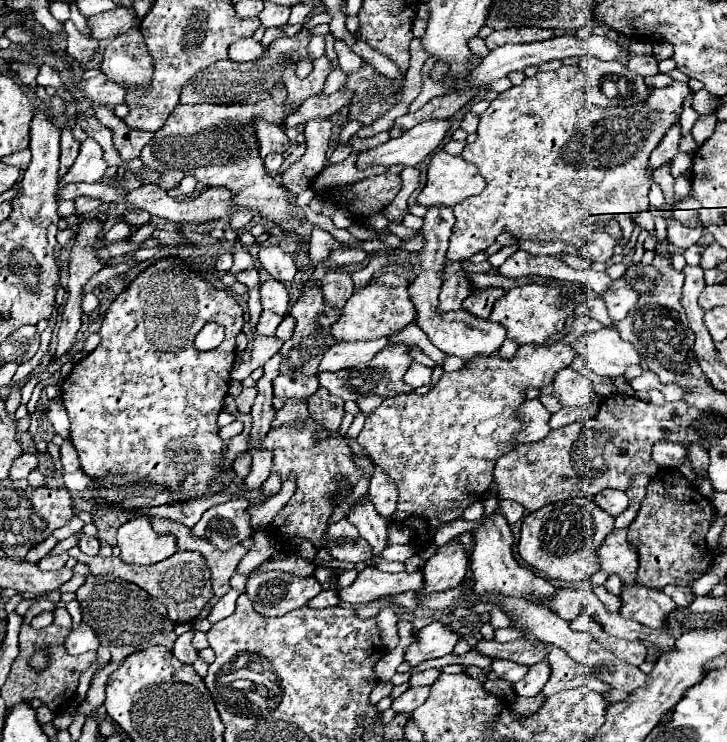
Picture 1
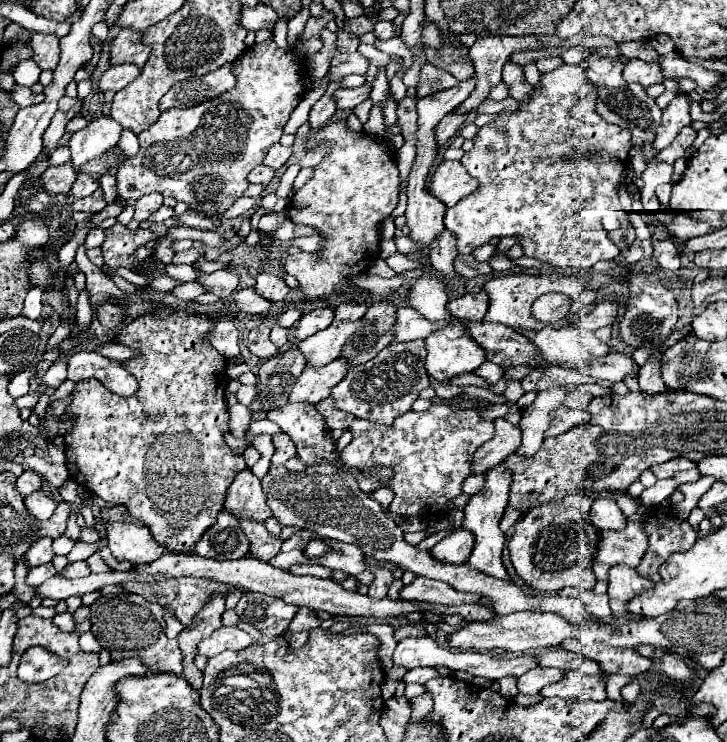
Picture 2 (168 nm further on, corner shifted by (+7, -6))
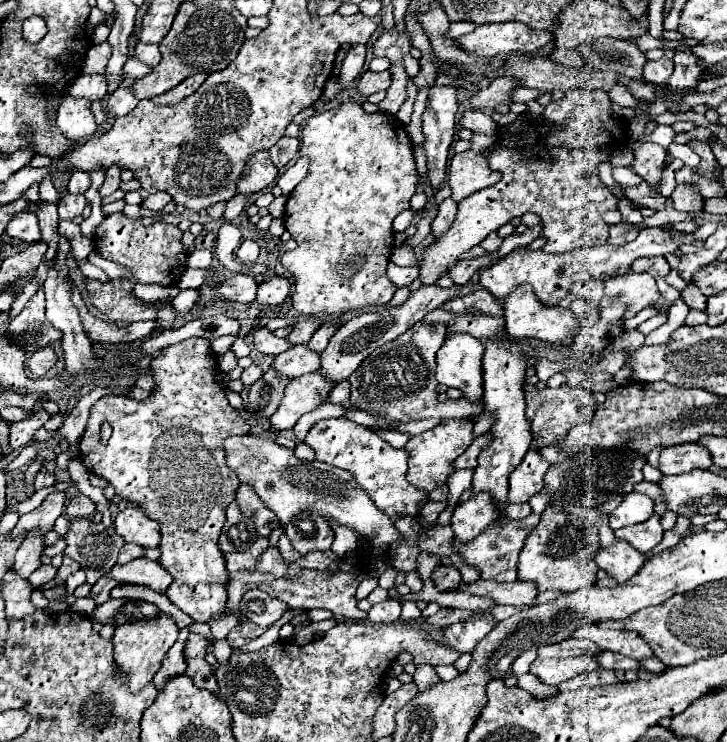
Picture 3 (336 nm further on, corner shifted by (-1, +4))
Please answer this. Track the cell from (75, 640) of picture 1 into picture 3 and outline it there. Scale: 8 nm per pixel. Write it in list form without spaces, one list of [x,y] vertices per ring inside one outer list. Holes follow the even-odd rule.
[[[102,576],[94,586],[92,586],[92,598],[94,598],[94,602],[100,606],[100,604],[104,604],[108,598],[110,598],[110,590],[114,588],[114,586],[118,586],[120,584],[120,580],[116,580],[116,578],[110,578],[110,576]]]

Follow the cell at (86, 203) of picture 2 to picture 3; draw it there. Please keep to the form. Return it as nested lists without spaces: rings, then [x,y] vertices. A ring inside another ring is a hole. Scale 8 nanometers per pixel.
[[[116,164],[106,170],[106,180],[104,180],[102,188],[100,188],[100,196],[108,196],[114,190],[118,190],[118,186],[120,186],[120,170],[122,168],[116,168]]]

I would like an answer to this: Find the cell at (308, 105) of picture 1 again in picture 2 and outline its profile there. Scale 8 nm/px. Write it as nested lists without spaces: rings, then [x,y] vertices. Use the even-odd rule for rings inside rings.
[[[360,86],[360,88],[352,88],[352,90],[336,90],[332,94],[332,100],[336,102],[338,108],[356,108],[360,102],[364,102],[370,96],[370,88],[368,86]]]

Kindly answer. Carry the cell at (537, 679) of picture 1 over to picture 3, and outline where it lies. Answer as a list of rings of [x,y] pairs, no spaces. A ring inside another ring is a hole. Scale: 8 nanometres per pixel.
[[[580,656],[580,658],[552,658],[552,660],[542,660],[536,658],[530,666],[530,672],[538,676],[544,684],[554,684],[558,686],[564,680],[570,680],[578,674],[592,672],[600,668],[600,664],[590,658],[590,656]]]

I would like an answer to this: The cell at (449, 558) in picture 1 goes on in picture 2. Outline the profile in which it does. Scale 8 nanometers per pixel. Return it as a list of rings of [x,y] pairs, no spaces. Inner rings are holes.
[[[458,528],[452,534],[448,534],[446,538],[442,538],[432,550],[432,558],[444,562],[444,564],[466,564],[468,556],[472,552],[474,546],[474,538],[472,534],[468,534],[468,530]]]

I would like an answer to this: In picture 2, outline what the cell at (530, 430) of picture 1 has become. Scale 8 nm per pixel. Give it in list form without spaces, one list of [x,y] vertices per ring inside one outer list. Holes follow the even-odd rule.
[[[498,418],[494,422],[494,428],[496,428],[494,438],[482,444],[474,454],[474,464],[472,464],[474,474],[482,474],[490,466],[498,466],[508,454],[516,452],[522,442],[522,430],[510,424],[506,418]]]

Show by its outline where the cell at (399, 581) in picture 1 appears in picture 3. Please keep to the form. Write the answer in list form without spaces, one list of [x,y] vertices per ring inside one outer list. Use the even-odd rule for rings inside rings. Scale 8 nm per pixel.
[[[480,578],[478,582],[474,582],[470,586],[462,584],[458,590],[464,590],[464,592],[476,594],[476,596],[494,598],[496,604],[512,604],[512,606],[520,606],[520,608],[532,606],[536,596],[538,596],[536,584],[522,582],[522,580],[516,580],[512,584],[500,584],[494,580],[482,580]]]

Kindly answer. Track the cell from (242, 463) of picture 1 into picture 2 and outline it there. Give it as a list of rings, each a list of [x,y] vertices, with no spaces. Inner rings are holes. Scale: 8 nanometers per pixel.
[[[244,468],[240,470],[240,474],[236,474],[234,482],[226,492],[224,510],[232,512],[234,516],[252,518],[258,522],[264,522],[272,514],[268,510],[260,480],[252,474],[250,468]]]

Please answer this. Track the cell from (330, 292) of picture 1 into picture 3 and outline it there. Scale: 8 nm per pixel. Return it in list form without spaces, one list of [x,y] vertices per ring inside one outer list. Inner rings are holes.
[[[314,318],[300,320],[298,324],[294,324],[294,330],[288,334],[290,344],[306,344],[312,338],[312,334],[318,330],[318,326],[320,326],[320,320],[314,320]]]

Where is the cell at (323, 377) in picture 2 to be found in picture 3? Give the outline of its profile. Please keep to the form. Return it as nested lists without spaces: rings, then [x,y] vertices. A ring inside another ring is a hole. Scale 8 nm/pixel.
[[[312,372],[308,376],[298,376],[288,382],[284,398],[280,400],[278,410],[270,416],[270,424],[274,430],[292,430],[298,418],[320,404],[326,402],[330,390],[334,384],[330,384],[326,378],[322,378],[320,372]]]

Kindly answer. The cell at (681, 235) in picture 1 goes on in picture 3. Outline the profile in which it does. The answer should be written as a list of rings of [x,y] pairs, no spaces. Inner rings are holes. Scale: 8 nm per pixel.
[[[678,184],[672,192],[672,200],[674,200],[676,210],[702,216],[704,198],[700,196],[700,192],[692,192],[692,184]]]

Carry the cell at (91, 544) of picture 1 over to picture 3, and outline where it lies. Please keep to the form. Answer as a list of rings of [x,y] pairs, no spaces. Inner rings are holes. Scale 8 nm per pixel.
[[[124,544],[124,548],[120,550],[120,556],[118,556],[118,562],[120,564],[126,564],[126,562],[130,562],[134,558],[142,558],[144,556],[144,550],[146,548],[140,548],[138,544]]]

